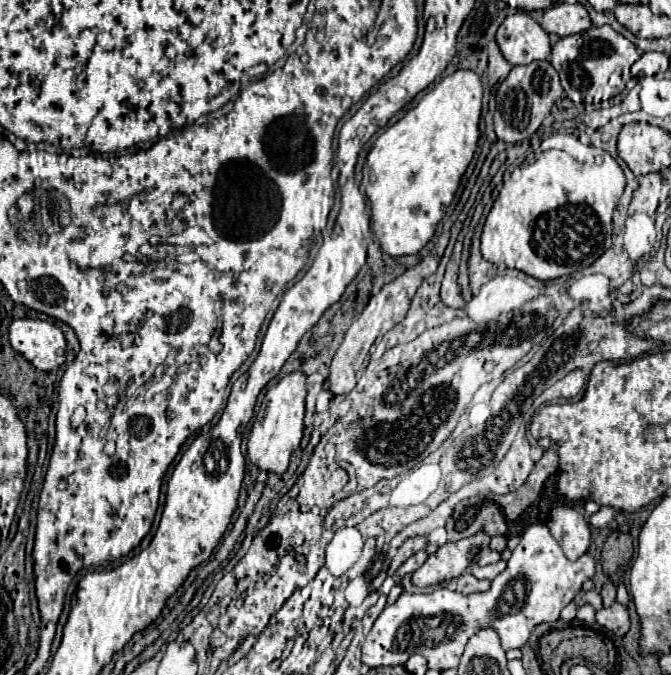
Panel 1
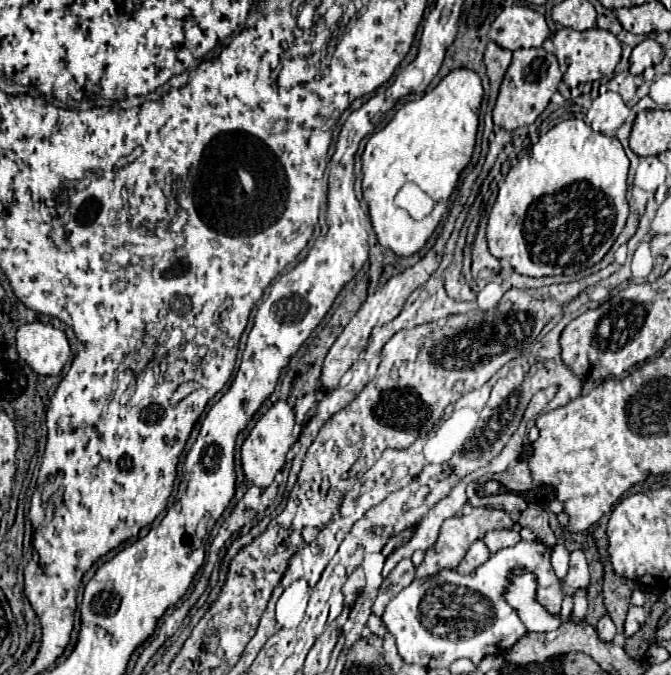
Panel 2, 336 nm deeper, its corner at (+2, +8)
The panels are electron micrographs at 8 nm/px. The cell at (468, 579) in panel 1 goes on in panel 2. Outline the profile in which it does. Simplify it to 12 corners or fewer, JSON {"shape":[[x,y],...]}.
{"shape":[[482,540],[470,546],[456,570],[460,574],[474,572],[490,558]]}

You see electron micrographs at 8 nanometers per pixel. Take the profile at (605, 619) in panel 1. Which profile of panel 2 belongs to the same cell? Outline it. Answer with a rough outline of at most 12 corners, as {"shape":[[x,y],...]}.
{"shape":[[630,606],[624,622],[624,636],[632,636],[646,622],[640,606]]}

